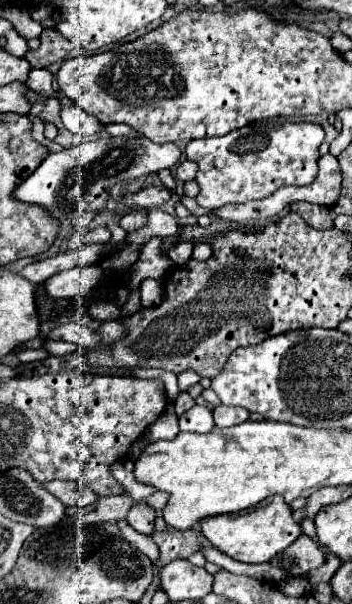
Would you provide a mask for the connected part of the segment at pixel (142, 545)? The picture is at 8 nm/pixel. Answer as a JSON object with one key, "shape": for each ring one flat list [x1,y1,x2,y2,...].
{"shape":[[120,520,120,522,118,522,118,530,120,530,120,534,122,534,126,540,130,540,142,554,146,554,154,564,158,562,160,552,158,552,158,546,154,544,154,540,152,540,150,536,144,536,144,534,136,532,134,528,128,526,126,520]]}

